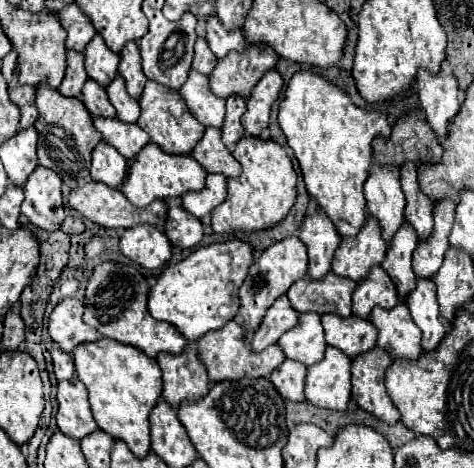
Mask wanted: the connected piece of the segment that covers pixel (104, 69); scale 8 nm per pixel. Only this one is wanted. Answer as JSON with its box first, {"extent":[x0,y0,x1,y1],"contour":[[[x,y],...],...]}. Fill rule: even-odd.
{"extent":[85,34,119,86],"contour":[[[95,34],[85,48],[85,68],[89,78],[97,80],[101,86],[107,86],[109,80],[117,76],[117,66],[119,66],[119,54],[105,46],[101,34]]]}

